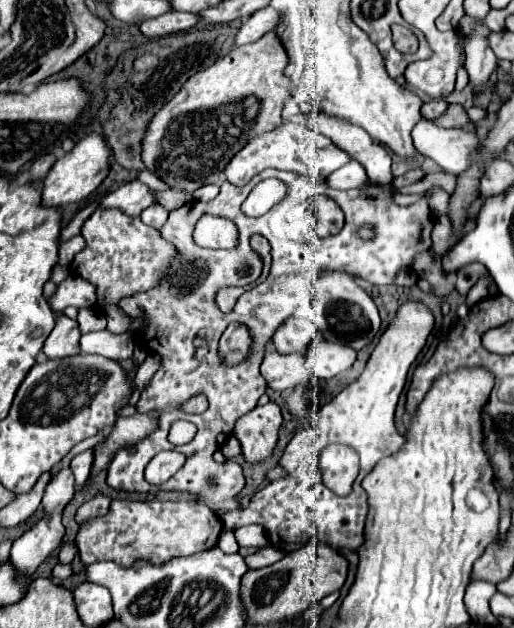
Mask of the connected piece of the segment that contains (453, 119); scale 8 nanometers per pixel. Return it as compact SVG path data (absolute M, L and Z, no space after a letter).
M450 104L448 112L446 112L440 120L434 120L434 124L444 126L444 128L456 128L456 126L464 126L464 124L468 124L468 122L470 122L470 120L466 118L464 108L458 106L458 104Z

